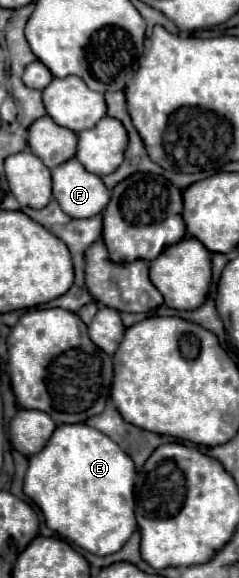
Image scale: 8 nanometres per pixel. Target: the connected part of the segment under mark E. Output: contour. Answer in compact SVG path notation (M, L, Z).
M77 423L77 425L59 425L53 431L49 443L37 455L29 457L29 469L25 473L23 491L43 511L49 529L53 529L63 539L75 543L77 547L93 555L111 555L125 545L125 541L137 527L133 513L135 507L133 485L135 485L135 465L129 459L129 455L95 427Z

